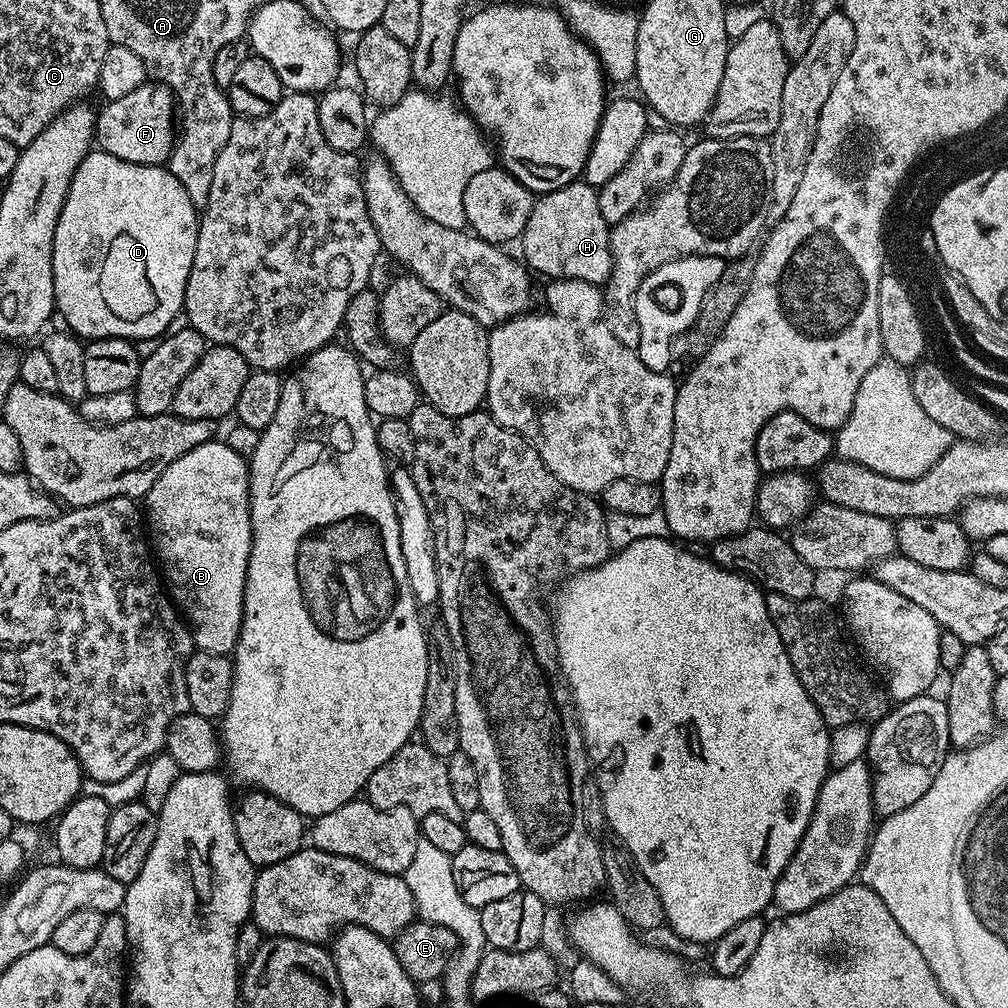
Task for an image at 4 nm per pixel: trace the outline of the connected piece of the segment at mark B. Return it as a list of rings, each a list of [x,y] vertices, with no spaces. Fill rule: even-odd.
[[[214,438],[190,450],[190,454],[182,454],[178,462],[170,462],[170,466],[158,474],[158,482],[150,486],[146,497],[150,544],[162,569],[167,591],[192,633],[193,645],[206,654],[231,657],[244,621],[246,570],[252,545],[248,466],[245,456],[234,451],[227,442],[219,444],[219,439]]]

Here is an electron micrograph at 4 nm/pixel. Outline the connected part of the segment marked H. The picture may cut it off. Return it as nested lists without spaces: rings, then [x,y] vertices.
[[[583,179],[553,192],[545,192],[535,201],[525,230],[519,236],[518,246],[524,251],[523,263],[533,273],[541,272],[552,280],[581,280],[604,286],[612,276],[612,230],[606,218],[602,218],[602,209],[598,207],[597,189],[585,183]]]

